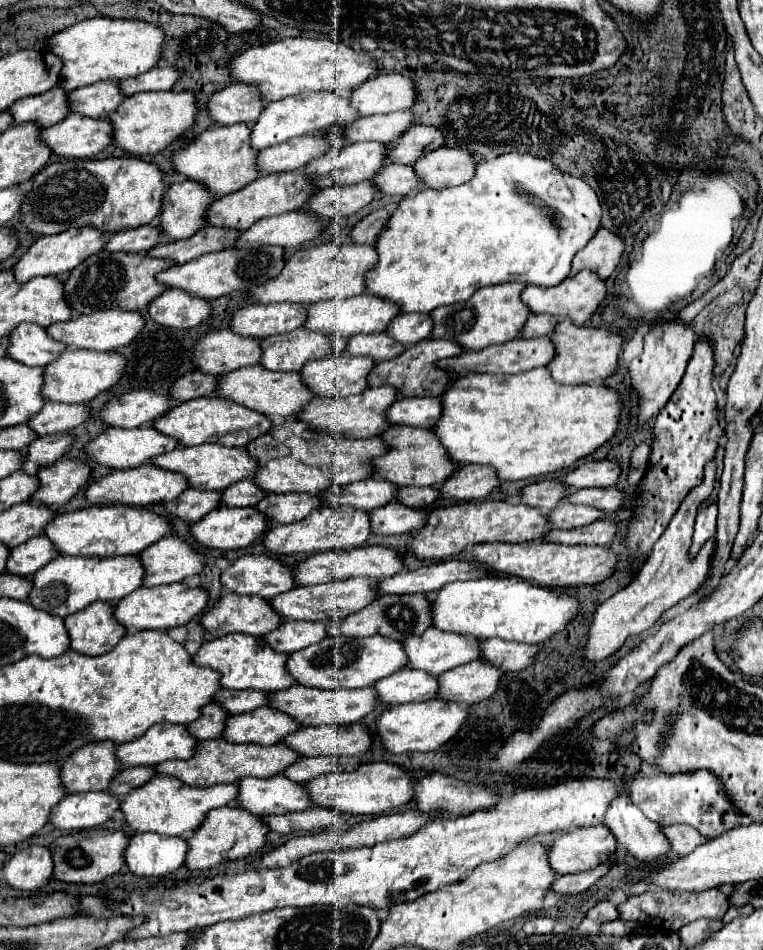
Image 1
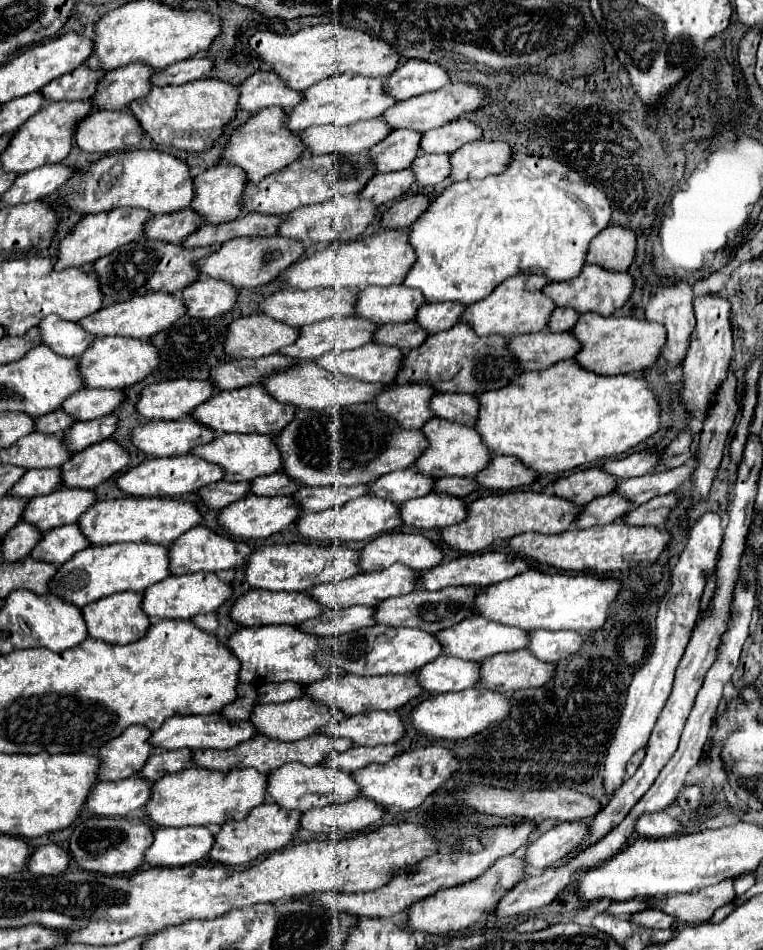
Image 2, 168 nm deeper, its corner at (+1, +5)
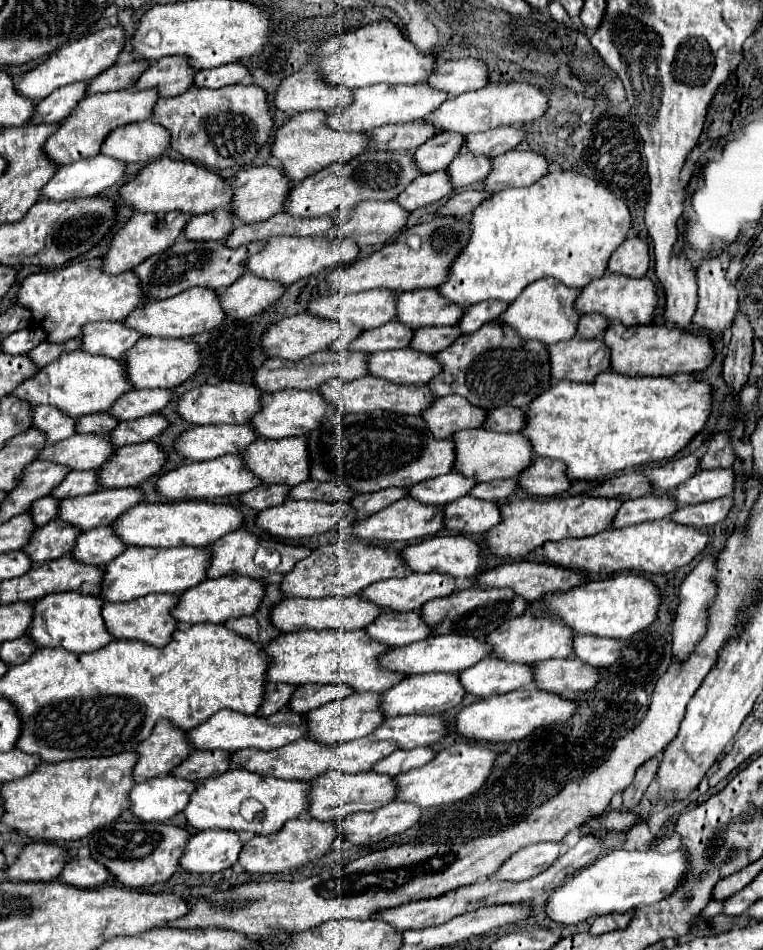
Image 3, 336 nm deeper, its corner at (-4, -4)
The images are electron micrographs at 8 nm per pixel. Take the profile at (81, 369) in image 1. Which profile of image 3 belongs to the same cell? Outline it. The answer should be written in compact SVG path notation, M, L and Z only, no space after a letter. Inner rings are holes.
M146 337L138 341L130 353L122 357L128 365L128 377L130 383L136 389L154 389L154 387L178 387L186 379L190 379L202 365L202 347L198 347L194 341L186 339L162 339L162 337Z

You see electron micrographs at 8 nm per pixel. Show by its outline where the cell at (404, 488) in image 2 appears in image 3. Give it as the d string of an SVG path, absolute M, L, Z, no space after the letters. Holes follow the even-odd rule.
M446 473L442 477L434 477L434 481L422 481L422 485L414 485L410 489L410 495L420 499L422 503L426 501L444 501L444 503L430 503L430 505L446 505L452 503L472 491L476 485L474 479L464 477L462 473Z

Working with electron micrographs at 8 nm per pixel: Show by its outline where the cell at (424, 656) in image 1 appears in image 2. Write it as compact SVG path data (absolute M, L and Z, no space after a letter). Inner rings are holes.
M475 616L461 620L459 624L445 628L441 632L435 632L437 642L441 644L443 656L465 656L461 660L471 660L471 662L481 662L487 656L499 654L499 652L511 652L511 650L519 650L523 646L527 646L527 634L523 630L517 628L509 628L503 624L493 624L487 620L477 620Z

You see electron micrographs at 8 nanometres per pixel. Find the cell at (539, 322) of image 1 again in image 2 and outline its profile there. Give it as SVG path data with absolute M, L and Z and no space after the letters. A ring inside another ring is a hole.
M555 308L549 316L547 330L549 332L567 332L571 330L573 322L577 322L577 312L573 308Z

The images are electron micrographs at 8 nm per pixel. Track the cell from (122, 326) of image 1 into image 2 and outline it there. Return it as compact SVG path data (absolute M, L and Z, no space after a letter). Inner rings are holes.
M151 292L143 296L134 296L125 302L115 302L105 308L99 308L97 312L77 320L77 326L81 326L85 332L103 338L103 336L127 336L127 338L151 338L153 334L169 328L177 318L183 316L183 304L179 298L163 292Z

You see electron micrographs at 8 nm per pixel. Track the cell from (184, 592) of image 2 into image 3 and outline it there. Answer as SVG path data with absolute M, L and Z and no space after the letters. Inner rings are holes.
M226 575L220 579L208 579L206 583L200 583L192 589L188 589L178 605L174 607L174 617L182 623L224 623L228 619L236 619L236 617L244 617L244 615L252 615L262 597L266 593L266 587L252 579L252 577L244 577L244 575Z

